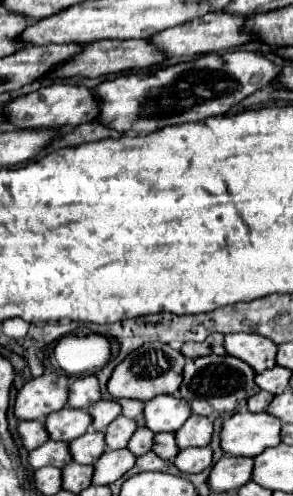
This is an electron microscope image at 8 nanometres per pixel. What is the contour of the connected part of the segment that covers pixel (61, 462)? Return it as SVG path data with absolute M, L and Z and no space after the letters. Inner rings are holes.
M45 442L43 446L39 446L37 450L29 452L27 462L37 470L43 466L55 466L55 468L63 468L65 464L71 462L69 456L69 446L65 442Z

